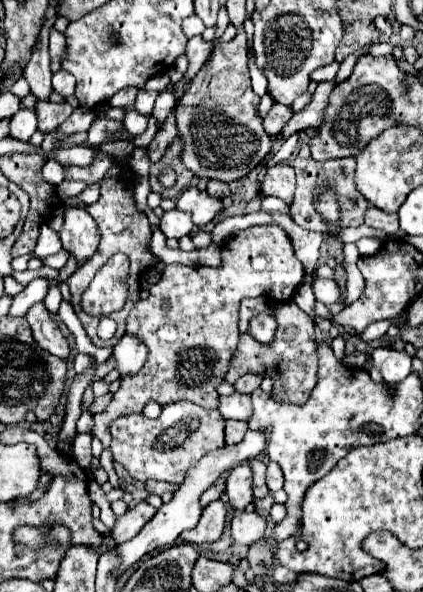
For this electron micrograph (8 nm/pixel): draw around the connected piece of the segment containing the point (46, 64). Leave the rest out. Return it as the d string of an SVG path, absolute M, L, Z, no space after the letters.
M46 19L42 23L42 31L38 35L38 43L34 45L32 51L32 59L28 61L26 69L24 69L24 79L30 85L30 91L36 95L36 99L48 99L50 91L52 91L52 71L50 71L50 55L48 55L48 35L50 29L54 25L56 19Z

